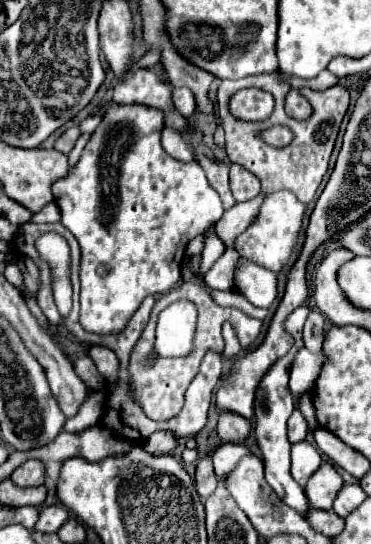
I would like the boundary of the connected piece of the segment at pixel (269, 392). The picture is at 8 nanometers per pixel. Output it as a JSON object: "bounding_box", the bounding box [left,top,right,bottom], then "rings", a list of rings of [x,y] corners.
{"bounding_box":[254,305,310,517],"rings":[[[302,305],[300,309],[296,309],[286,319],[286,329],[296,339],[294,349],[288,355],[284,355],[280,361],[276,361],[276,365],[272,365],[272,369],[264,375],[264,381],[260,383],[260,389],[256,391],[256,405],[254,405],[254,411],[256,411],[256,417],[254,417],[256,419],[256,427],[254,427],[254,431],[256,431],[256,439],[258,439],[258,445],[260,445],[262,455],[264,455],[266,481],[276,491],[280,501],[284,501],[288,507],[296,509],[302,517],[306,517],[310,505],[308,505],[304,487],[296,485],[296,481],[290,475],[290,443],[288,443],[288,437],[286,437],[286,421],[288,421],[288,417],[294,411],[294,397],[292,397],[292,393],[288,389],[288,375],[290,375],[288,371],[290,371],[292,361],[294,361],[294,355],[304,347],[304,343],[302,343],[302,327],[304,327],[304,321],[308,319],[308,313],[310,313],[310,307]]]}

